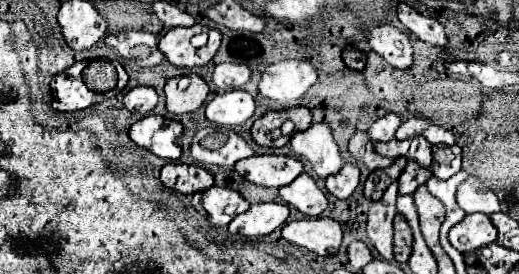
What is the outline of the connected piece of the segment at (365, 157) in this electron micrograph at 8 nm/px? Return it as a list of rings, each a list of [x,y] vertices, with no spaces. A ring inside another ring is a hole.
[[[355,132],[355,136],[349,140],[349,152],[351,156],[361,162],[361,164],[369,164],[369,170],[377,170],[377,168],[387,168],[393,158],[385,158],[379,156],[373,150],[373,142],[369,140],[369,136],[365,132]]]

